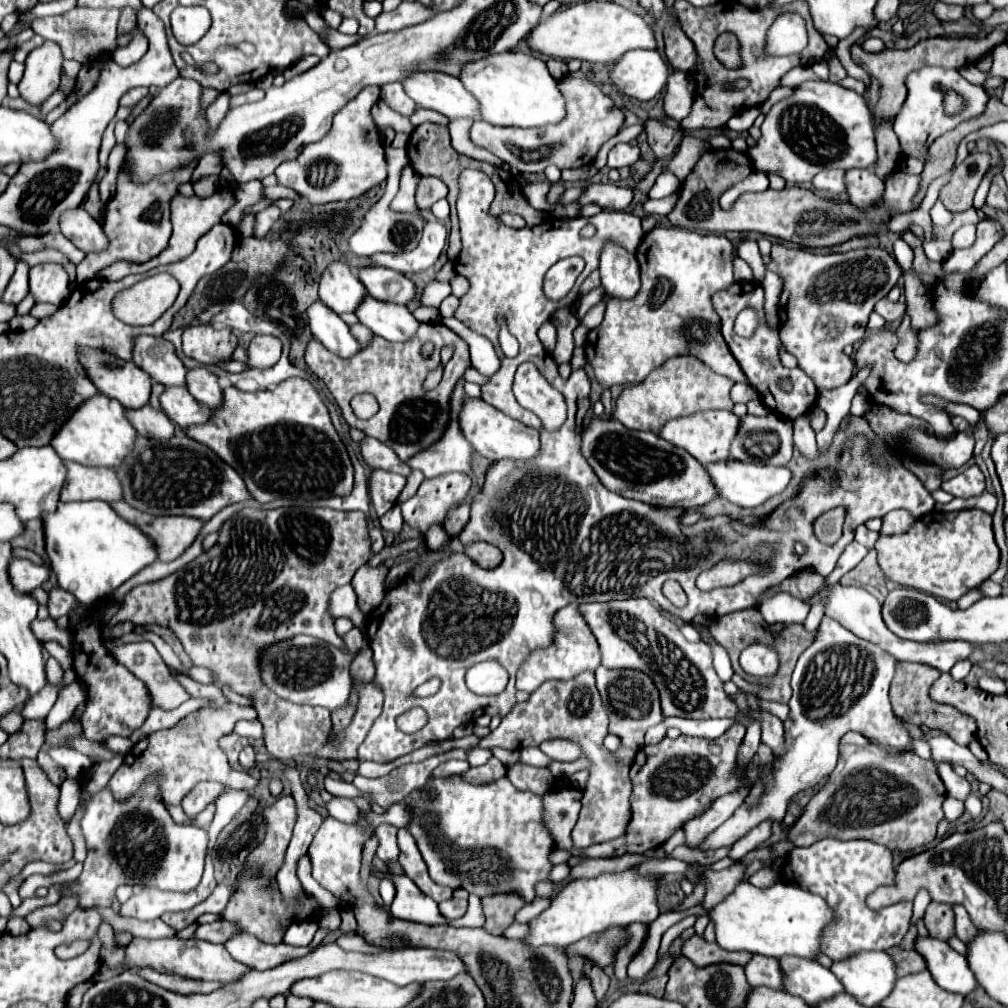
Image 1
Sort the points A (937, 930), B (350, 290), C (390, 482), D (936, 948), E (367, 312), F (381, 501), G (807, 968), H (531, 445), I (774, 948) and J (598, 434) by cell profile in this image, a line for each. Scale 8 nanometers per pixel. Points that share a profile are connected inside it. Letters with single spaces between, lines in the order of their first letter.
A
B
C F
D
E
G
H
I
J

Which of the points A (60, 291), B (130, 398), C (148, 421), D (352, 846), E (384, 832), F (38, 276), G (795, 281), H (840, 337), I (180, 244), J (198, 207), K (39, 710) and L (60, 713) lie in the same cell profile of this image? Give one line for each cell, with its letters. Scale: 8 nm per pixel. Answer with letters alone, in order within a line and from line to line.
A F
B
C
D
E
G H
I J
K
L

